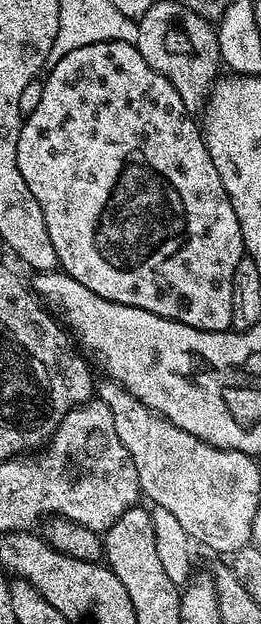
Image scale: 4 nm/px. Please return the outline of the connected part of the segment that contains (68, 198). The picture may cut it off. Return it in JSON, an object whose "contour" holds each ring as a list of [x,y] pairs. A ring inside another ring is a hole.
{"contour":[[[98,42],[70,50],[66,58],[51,65],[47,73],[48,81],[40,92],[40,101],[32,108],[32,113],[23,117],[18,138],[18,170],[30,186],[30,194],[38,198],[42,206],[42,218],[46,218],[46,230],[50,230],[50,242],[54,242],[54,254],[58,254],[58,265],[64,273],[86,286],[103,300],[118,302],[122,306],[134,306],[150,314],[158,314],[167,320],[182,322],[207,332],[227,332],[232,328],[232,279],[234,266],[244,257],[244,239],[234,206],[218,178],[218,170],[204,144],[201,125],[194,121],[193,113],[182,106],[178,90],[158,70],[154,70],[142,58],[135,44],[118,42]]]}

